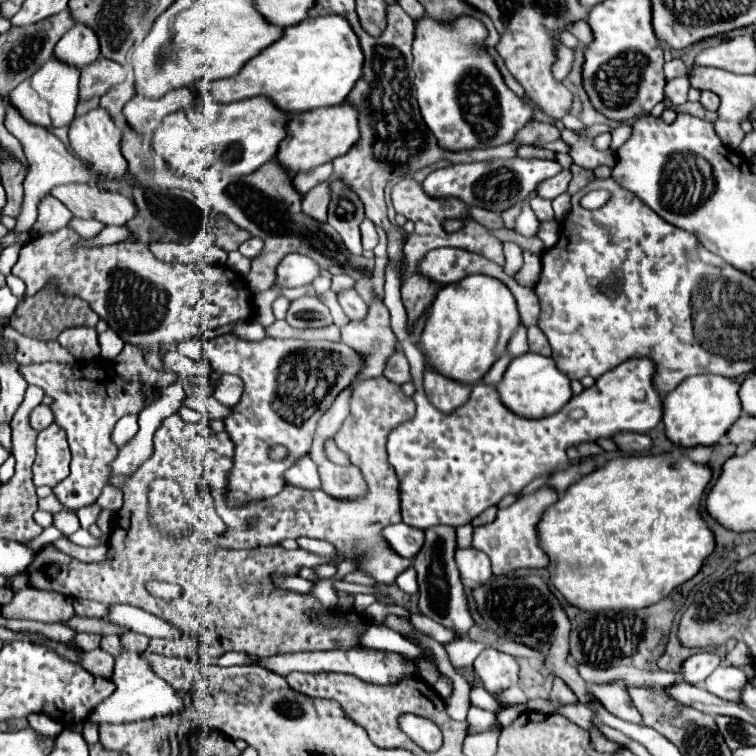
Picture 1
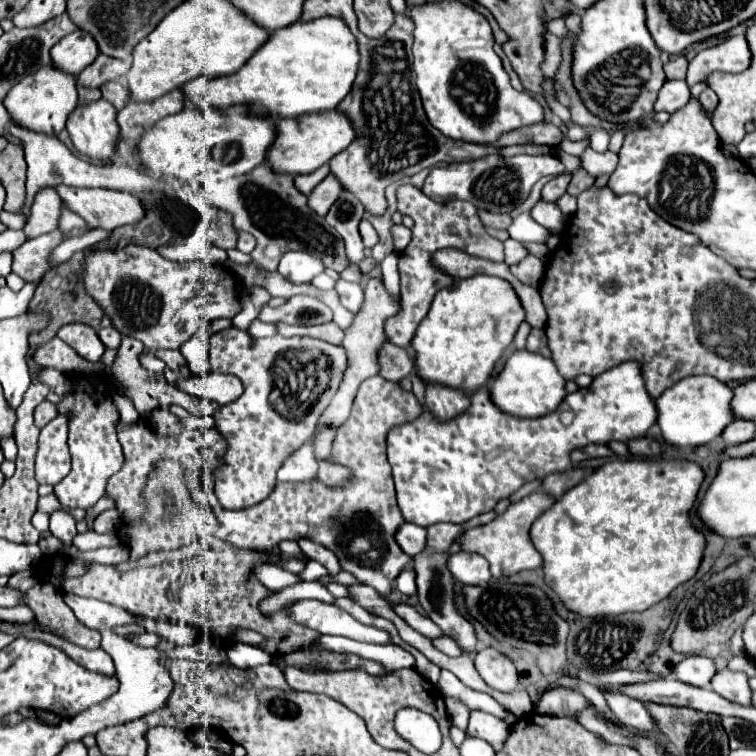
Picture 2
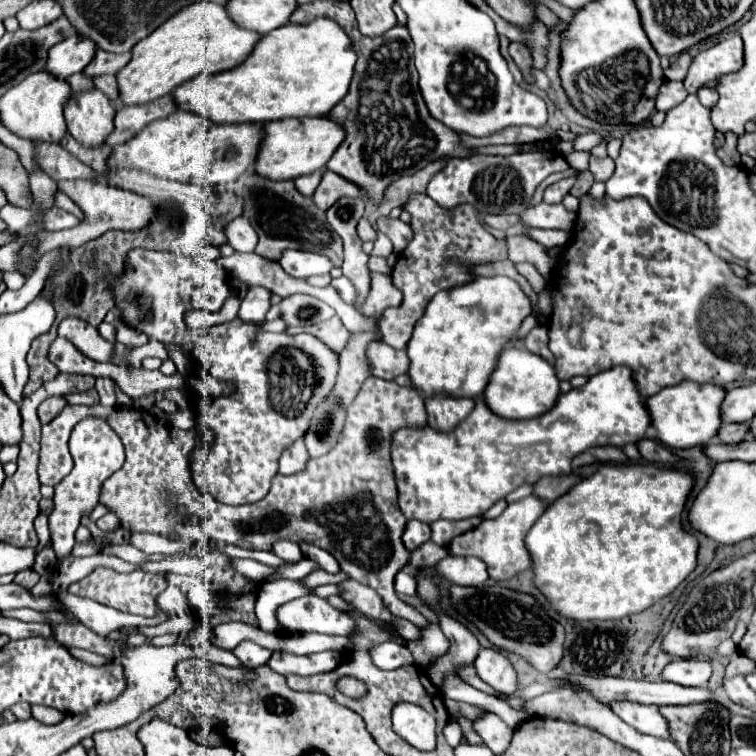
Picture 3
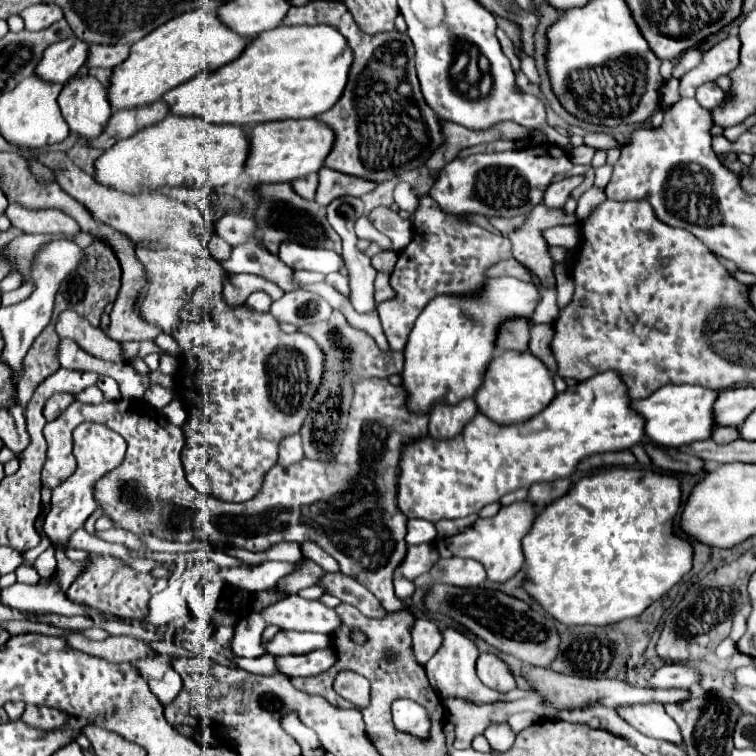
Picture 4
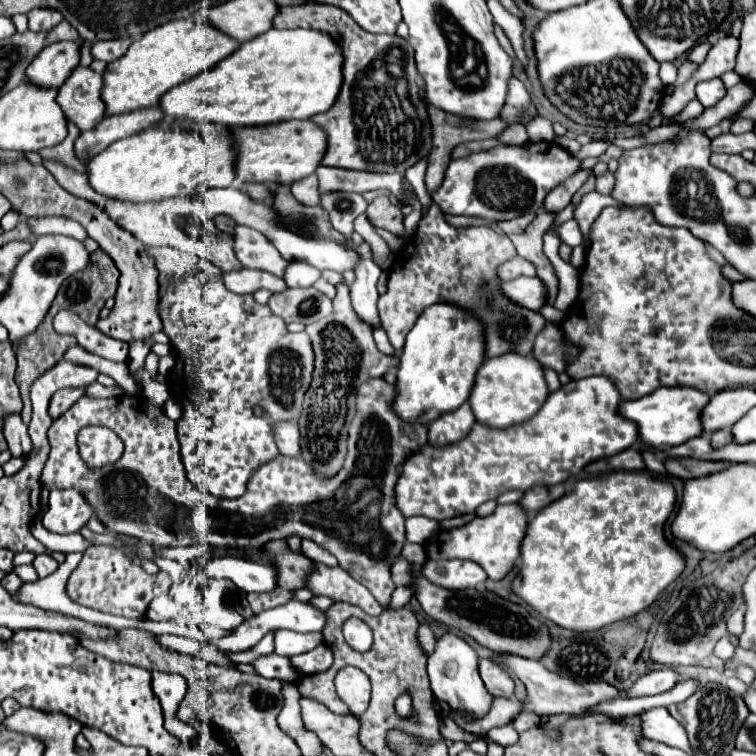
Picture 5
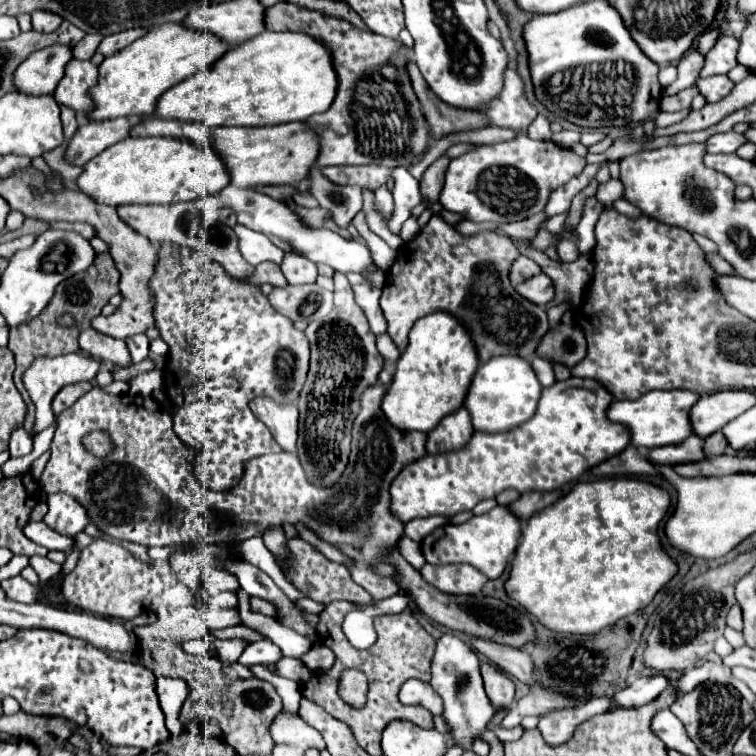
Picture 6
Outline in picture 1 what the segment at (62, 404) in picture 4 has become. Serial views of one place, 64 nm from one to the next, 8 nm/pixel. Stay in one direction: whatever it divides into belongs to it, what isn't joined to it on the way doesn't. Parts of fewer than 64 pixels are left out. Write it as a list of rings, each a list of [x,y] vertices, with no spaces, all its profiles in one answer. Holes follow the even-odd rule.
[[[40,404],[40,406],[36,406],[32,412],[30,412],[30,426],[34,428],[34,430],[44,430],[44,428],[48,428],[52,424],[52,410],[48,408],[48,406],[44,406],[44,404]]]

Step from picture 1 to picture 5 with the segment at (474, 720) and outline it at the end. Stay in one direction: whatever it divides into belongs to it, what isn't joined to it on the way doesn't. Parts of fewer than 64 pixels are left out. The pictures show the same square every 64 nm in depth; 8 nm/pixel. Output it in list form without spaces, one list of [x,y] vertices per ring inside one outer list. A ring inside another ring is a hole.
[[[508,724],[508,726],[502,726],[502,728],[492,728],[492,730],[488,730],[486,732],[486,736],[492,740],[492,742],[496,742],[496,744],[500,744],[500,746],[512,746],[516,740],[518,740],[518,732]]]

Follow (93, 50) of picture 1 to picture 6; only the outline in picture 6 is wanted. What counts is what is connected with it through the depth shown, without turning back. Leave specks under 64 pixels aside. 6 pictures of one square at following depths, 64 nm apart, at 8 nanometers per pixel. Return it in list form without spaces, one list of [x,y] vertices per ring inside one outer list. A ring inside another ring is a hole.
[[[52,44],[44,50],[28,56],[16,70],[14,82],[20,92],[26,94],[52,94],[64,76],[68,60],[72,60],[72,46]]]

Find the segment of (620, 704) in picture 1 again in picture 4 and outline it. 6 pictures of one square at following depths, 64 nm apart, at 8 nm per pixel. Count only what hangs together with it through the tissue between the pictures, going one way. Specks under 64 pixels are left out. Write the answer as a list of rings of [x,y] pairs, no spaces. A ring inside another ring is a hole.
[[[662,704],[618,706],[616,712],[620,714],[620,718],[624,718],[628,724],[632,724],[644,736],[666,740],[672,744],[682,744],[680,730],[678,730],[676,722],[664,712]]]

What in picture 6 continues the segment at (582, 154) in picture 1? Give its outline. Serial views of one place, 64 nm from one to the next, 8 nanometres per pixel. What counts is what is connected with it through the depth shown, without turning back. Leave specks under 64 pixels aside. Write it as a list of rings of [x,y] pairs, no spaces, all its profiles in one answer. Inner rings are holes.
[[[610,178],[608,182],[604,182],[604,184],[600,184],[600,186],[598,186],[596,198],[598,198],[606,208],[610,208],[614,200],[620,200],[620,198],[622,198],[622,190],[624,190],[624,188],[622,188],[620,180]]]

